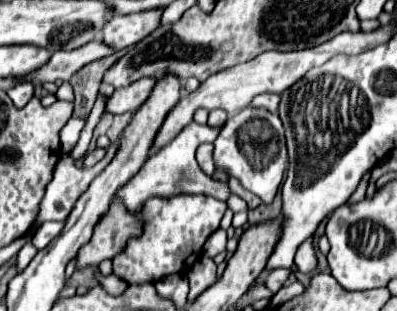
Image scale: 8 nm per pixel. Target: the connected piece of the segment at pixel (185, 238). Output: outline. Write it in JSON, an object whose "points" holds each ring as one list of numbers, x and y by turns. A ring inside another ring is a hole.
{"points":[[176,195,172,199,152,197,142,207,140,215,144,215,144,235,132,239,120,255,116,255,114,275,124,279,130,285,158,281,172,273,180,273,190,269,194,261,200,257,206,239,218,229,220,219,226,207,224,201,218,201,208,195],[196,241,196,255,194,255],[200,243,200,245,198,245]]}

